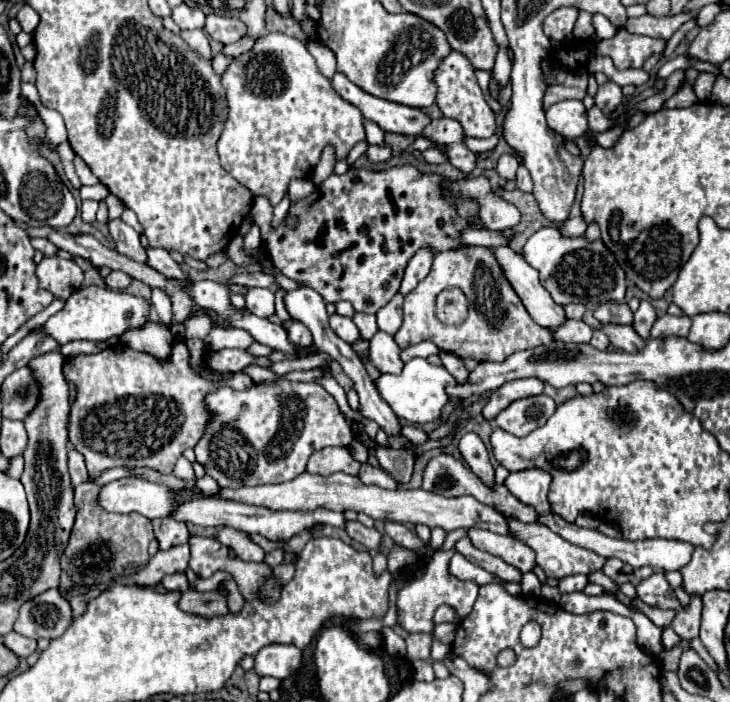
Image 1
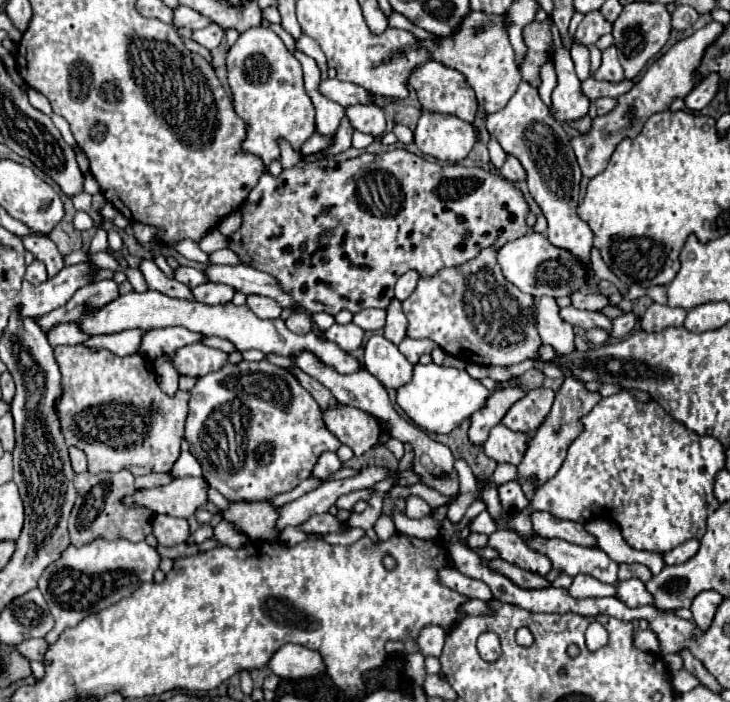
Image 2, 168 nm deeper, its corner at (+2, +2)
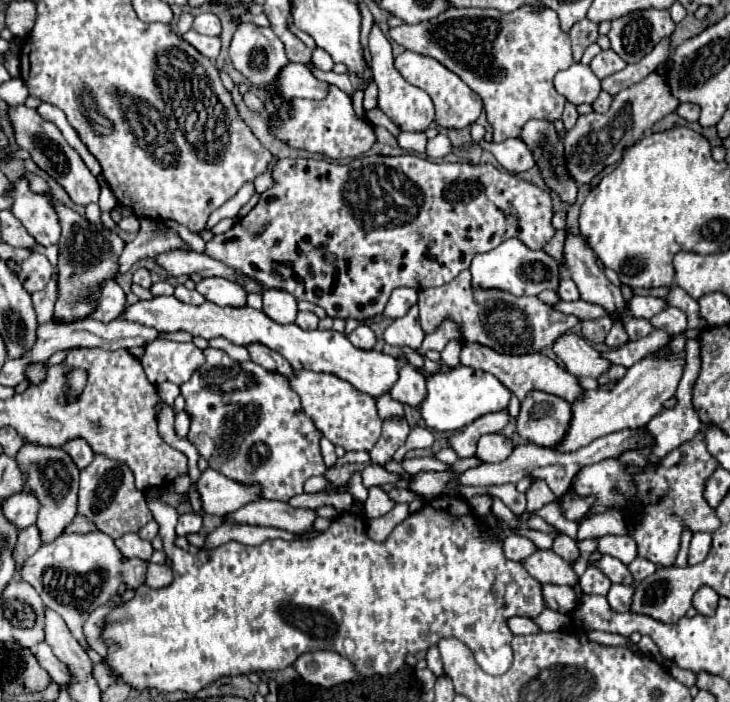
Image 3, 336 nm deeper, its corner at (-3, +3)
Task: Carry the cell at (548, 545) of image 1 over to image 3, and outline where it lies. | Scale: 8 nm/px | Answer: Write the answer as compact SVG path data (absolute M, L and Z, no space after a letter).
M603 554L599 560L593 562L595 568L599 568L611 582L619 582L619 584L633 584L633 578L631 578L631 572L629 568L619 562L617 558L611 558L607 554Z

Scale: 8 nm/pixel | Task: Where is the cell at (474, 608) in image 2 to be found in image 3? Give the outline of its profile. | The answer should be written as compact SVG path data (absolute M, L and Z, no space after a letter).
M511 616L507 618L507 626L513 634L533 634L535 630L539 630L539 626L525 616Z

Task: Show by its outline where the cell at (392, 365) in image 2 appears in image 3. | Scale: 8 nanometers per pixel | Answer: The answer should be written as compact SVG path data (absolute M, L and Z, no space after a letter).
M401 354L397 356L399 362L399 378L391 388L391 396L401 404L411 404L419 408L419 402L425 394L425 376Z

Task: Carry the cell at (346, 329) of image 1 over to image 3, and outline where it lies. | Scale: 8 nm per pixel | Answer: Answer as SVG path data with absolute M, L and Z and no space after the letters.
M369 326L355 328L347 338L349 338L349 342L353 346L357 346L361 350L371 350L375 346L375 334L373 334L373 330Z

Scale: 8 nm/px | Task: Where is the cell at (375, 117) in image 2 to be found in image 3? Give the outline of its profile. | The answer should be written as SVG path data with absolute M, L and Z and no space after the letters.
M369 84L369 88L365 90L363 108L365 108L365 112L369 112L369 110L375 110L375 108L377 108L377 86L375 86L375 84Z

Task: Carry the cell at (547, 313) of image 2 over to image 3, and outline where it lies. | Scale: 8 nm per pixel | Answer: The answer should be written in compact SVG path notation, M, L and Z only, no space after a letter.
M563 332L553 342L555 354L563 360L567 372L573 376L593 376L597 378L609 362L599 358L599 352L587 344L587 340L573 332Z

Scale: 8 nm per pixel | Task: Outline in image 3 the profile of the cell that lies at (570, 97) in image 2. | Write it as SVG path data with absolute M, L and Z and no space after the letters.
M573 64L567 70L557 72L555 76L555 90L567 98L567 102L579 104L593 104L601 92L599 78L591 72L589 66Z

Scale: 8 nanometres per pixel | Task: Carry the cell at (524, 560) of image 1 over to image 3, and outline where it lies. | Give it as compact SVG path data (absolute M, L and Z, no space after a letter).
M535 550L531 556L527 556L525 560L521 560L525 570L539 580L541 584L567 584L567 586L575 586L577 584L577 576L573 572L573 568L561 558L557 556L553 550Z

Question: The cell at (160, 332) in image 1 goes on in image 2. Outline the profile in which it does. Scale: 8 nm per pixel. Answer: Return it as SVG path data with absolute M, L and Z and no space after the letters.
M168 357L156 359L156 379L166 395L176 395L178 391L178 373Z

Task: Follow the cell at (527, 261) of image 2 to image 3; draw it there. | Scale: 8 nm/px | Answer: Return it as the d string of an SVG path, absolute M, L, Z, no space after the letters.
M509 238L487 254L477 254L471 262L473 286L487 286L507 290L511 294L541 294L543 290L557 290L561 282L561 264L545 250L531 250L519 238Z

